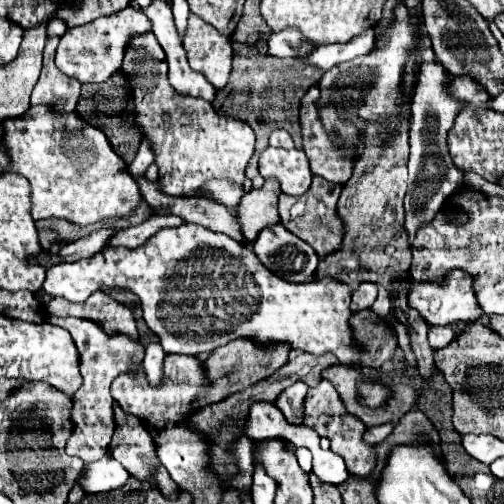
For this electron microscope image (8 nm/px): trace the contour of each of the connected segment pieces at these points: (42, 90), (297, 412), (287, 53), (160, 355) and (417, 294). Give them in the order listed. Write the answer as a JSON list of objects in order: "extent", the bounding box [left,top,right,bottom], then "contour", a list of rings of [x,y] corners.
[{"extent":[32,38,80,112],"contour":[[[48,38],[44,48],[44,66],[38,84],[32,92],[32,106],[50,106],[52,110],[74,112],[80,96],[80,82],[62,74],[54,64],[54,50],[58,38]]]},{"extent":[276,380,308,424],"contour":[[[298,380],[276,398],[276,406],[282,410],[282,414],[292,424],[302,422],[302,402],[304,402],[306,390],[308,390],[308,386],[302,380]]]},{"extent":[268,28,314,58],"contour":[[[296,28],[272,34],[268,42],[268,54],[276,58],[302,58],[312,50],[314,44],[310,44]]]},{"extent":[142,344,164,388],"contour":[[[150,344],[146,348],[146,356],[142,360],[144,372],[146,372],[146,380],[150,382],[150,386],[158,388],[162,386],[162,362],[164,362],[164,350],[160,344]]]},{"extent":[408,270,484,326],"contour":[[[450,270],[442,282],[418,282],[408,292],[410,308],[416,308],[420,316],[436,326],[448,326],[456,322],[474,322],[484,314],[478,310],[478,300],[474,298],[474,278],[462,270]]]}]

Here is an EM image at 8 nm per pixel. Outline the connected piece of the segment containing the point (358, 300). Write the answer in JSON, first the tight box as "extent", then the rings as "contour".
{"extent":[350,282,378,312],"contour":[[[362,282],[362,286],[358,286],[354,292],[352,292],[352,304],[350,304],[350,310],[352,312],[360,312],[360,310],[366,310],[372,306],[374,298],[378,294],[378,288],[370,282]]]}

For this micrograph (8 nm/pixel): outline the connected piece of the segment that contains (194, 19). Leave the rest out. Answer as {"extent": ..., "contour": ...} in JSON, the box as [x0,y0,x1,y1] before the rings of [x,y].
{"extent":[184,14,232,88],"contour":[[[190,14],[184,36],[190,68],[202,72],[214,88],[224,88],[232,72],[232,44],[196,14]]]}

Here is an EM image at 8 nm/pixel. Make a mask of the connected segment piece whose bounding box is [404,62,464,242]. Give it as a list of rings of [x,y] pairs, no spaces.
[[[438,62],[422,64],[420,74],[418,74],[418,84],[412,96],[410,160],[408,160],[410,186],[408,186],[406,202],[404,202],[404,210],[406,210],[404,226],[408,230],[410,242],[414,238],[414,230],[418,230],[418,226],[426,226],[426,222],[432,222],[434,214],[438,214],[438,210],[442,210],[442,206],[446,204],[446,198],[450,198],[450,194],[454,194],[454,190],[462,186],[464,174],[458,168],[454,168],[450,160],[448,146],[446,146],[446,132],[452,128],[452,122],[456,118],[454,114],[458,114],[464,102],[448,94],[442,86],[444,82],[446,82],[446,70],[442,64]]]

